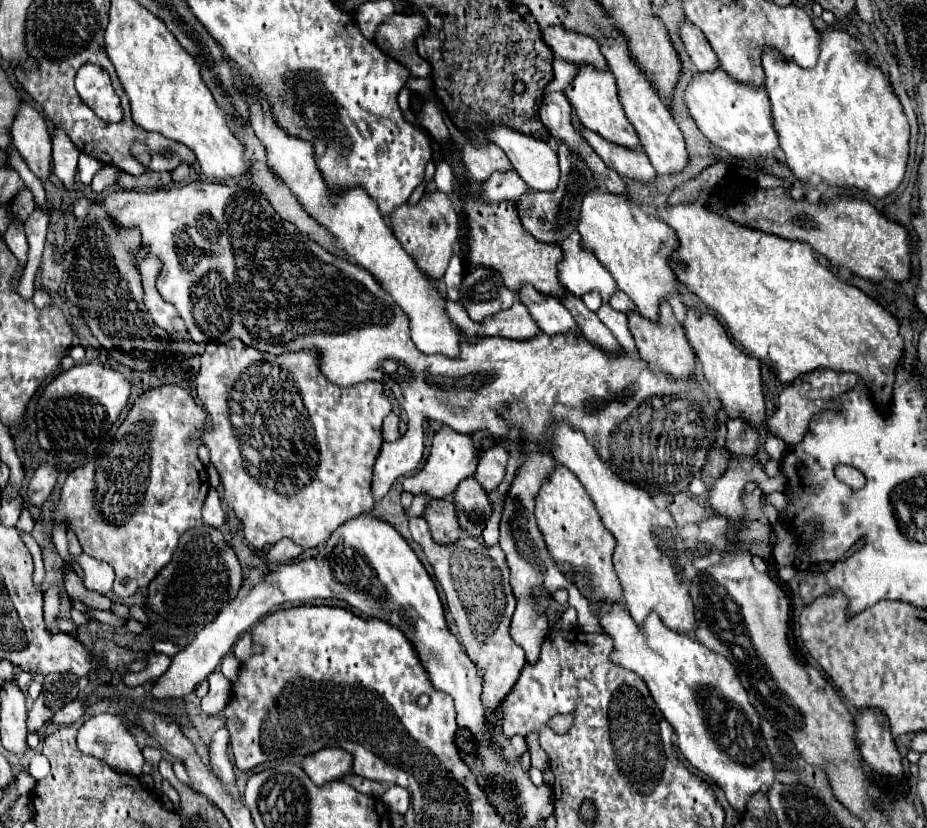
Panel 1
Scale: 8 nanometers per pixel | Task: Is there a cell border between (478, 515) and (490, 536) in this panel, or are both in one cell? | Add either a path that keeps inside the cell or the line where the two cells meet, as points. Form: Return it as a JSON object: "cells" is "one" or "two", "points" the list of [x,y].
{"cells":"two","points":[[482,540],[484,528],[486,527],[486,524],[488,523],[490,516],[493,514],[493,504]]}

